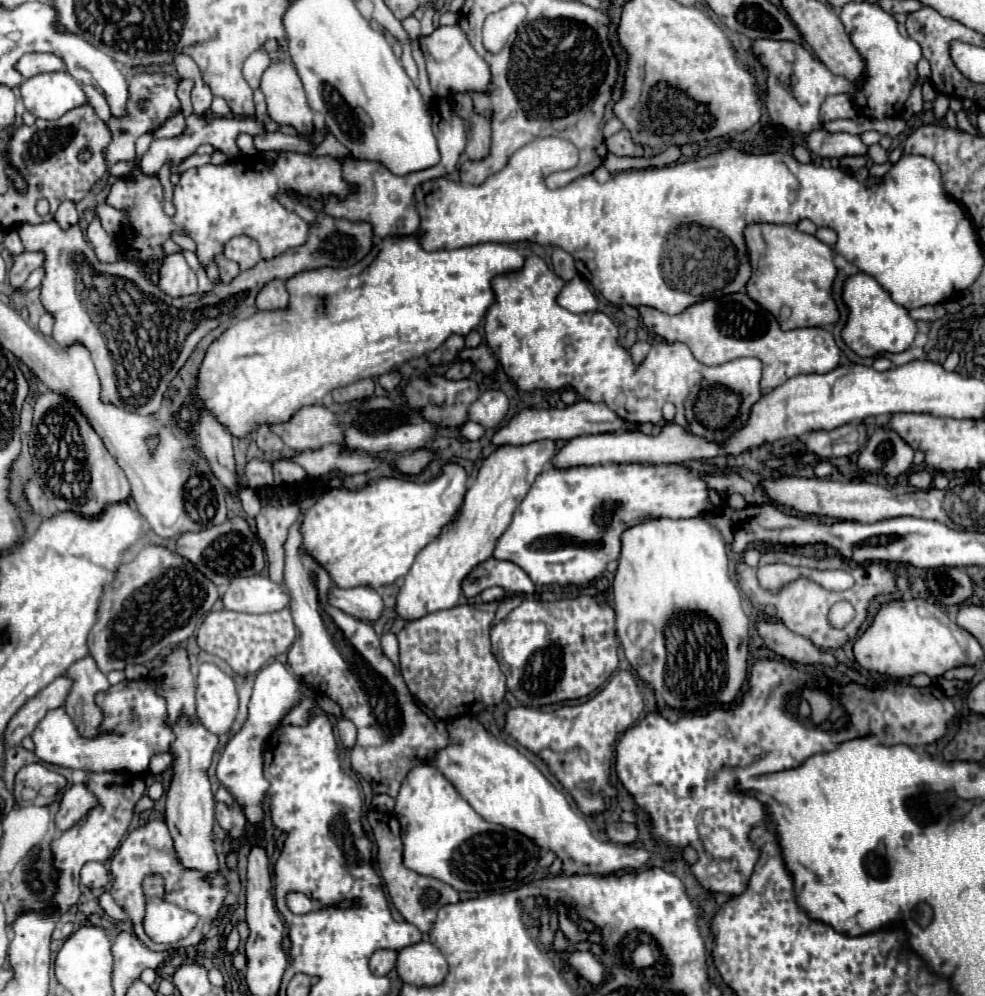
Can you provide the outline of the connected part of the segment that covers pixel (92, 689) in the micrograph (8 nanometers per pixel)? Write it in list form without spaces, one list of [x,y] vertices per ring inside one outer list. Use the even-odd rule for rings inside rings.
[[[92,656],[80,658],[66,670],[68,678],[72,678],[72,690],[64,702],[66,712],[78,726],[82,736],[96,736],[98,726],[102,724],[102,712],[94,704],[94,696],[102,690],[108,690],[108,678],[96,668]]]

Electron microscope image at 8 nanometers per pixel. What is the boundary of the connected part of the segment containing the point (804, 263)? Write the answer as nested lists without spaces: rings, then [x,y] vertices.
[[[766,222],[746,226],[744,242],[752,262],[752,278],[748,280],[746,294],[772,312],[784,330],[838,322],[836,302],[830,292],[836,278],[830,246],[812,234],[798,232],[794,226]]]

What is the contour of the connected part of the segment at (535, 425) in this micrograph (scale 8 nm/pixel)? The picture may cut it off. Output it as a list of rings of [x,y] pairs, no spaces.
[[[578,400],[572,406],[566,406],[562,410],[550,408],[550,410],[522,410],[518,412],[508,426],[500,428],[492,442],[496,446],[500,444],[530,444],[536,440],[570,440],[576,436],[586,436],[586,434],[606,434],[606,432],[616,432],[624,428],[624,420],[612,412],[604,402],[588,402],[588,400]]]

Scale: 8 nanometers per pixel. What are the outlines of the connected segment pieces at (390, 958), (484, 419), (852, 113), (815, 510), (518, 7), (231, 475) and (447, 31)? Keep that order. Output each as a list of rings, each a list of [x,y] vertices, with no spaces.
[[[376,950],[370,958],[370,970],[376,976],[386,976],[394,968],[396,956],[398,956],[396,950]]]
[[[486,390],[472,406],[470,406],[470,420],[482,424],[484,428],[498,428],[500,422],[506,418],[510,408],[508,396],[502,390]]]
[[[848,94],[828,96],[822,104],[822,116],[826,116],[826,118],[844,118],[844,116],[848,116],[850,120],[858,118],[852,96],[848,96]]]
[[[778,478],[764,480],[762,488],[768,496],[780,506],[792,506],[802,514],[830,516],[836,520],[858,520],[858,522],[878,522],[896,516],[916,516],[926,520],[944,522],[948,528],[954,528],[954,522],[946,516],[942,508],[944,490],[918,490],[912,494],[894,494],[872,482],[836,482],[826,478]]]
[[[512,4],[496,14],[490,14],[484,22],[484,48],[492,54],[500,52],[506,44],[508,34],[524,24],[526,13],[522,4]]]
[[[202,414],[198,426],[198,440],[212,474],[216,474],[224,490],[228,490],[230,494],[238,494],[248,488],[240,482],[240,474],[236,470],[232,454],[232,436],[224,430],[224,426],[214,420],[212,414]]]
[[[438,26],[430,36],[420,38],[420,46],[426,58],[426,70],[430,76],[430,86],[440,88],[436,90],[440,96],[446,96],[450,90],[456,92],[486,92],[490,84],[490,68],[488,64],[476,54],[476,50],[470,46],[466,34],[460,30],[460,26]]]

